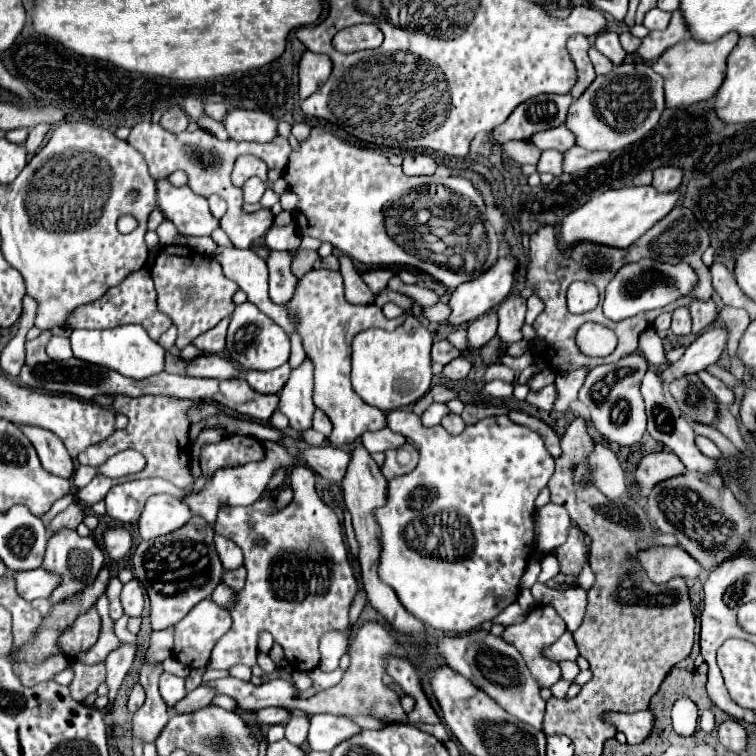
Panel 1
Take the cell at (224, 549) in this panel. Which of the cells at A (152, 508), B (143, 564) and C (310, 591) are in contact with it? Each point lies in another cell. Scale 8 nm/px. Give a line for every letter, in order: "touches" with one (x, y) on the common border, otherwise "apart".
A: apart
B: touches (217, 552)
C: touches (234, 542)

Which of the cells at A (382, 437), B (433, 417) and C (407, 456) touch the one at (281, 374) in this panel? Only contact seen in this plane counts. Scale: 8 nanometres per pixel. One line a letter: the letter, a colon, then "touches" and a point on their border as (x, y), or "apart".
A: apart
B: apart
C: apart

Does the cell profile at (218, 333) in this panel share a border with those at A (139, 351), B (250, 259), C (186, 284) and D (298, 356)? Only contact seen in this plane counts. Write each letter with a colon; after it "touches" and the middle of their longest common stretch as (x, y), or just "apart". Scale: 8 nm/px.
A: apart
B: apart
C: touches (211, 328)
D: apart

